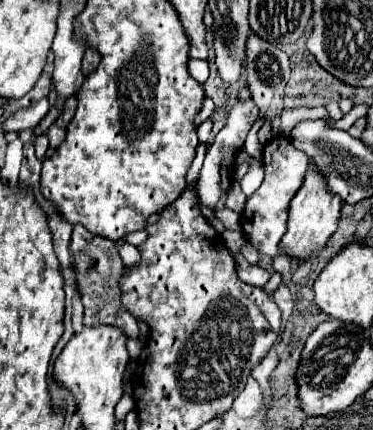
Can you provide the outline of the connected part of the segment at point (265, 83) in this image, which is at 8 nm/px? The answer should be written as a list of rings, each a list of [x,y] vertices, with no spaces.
[[[252,32],[246,44],[246,68],[248,68],[248,86],[250,86],[252,98],[260,110],[260,118],[264,120],[258,132],[260,144],[264,146],[272,138],[272,120],[282,114],[282,98],[284,98],[284,86],[288,84],[288,78],[290,78],[290,62],[288,62],[288,56],[278,46],[266,42],[264,38],[258,38],[258,34]]]

